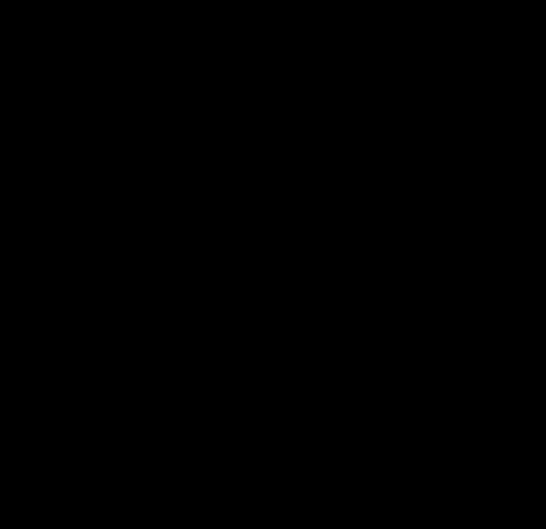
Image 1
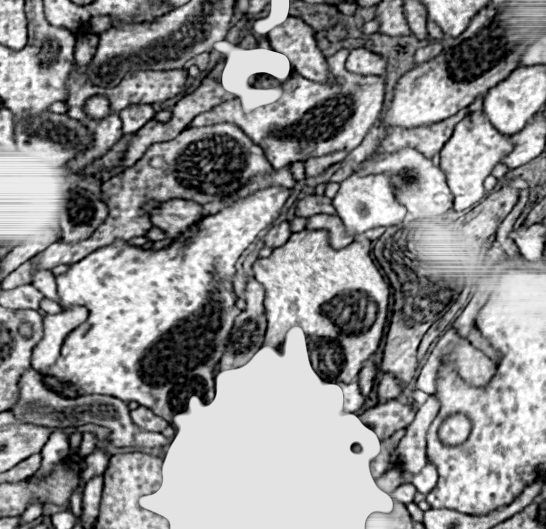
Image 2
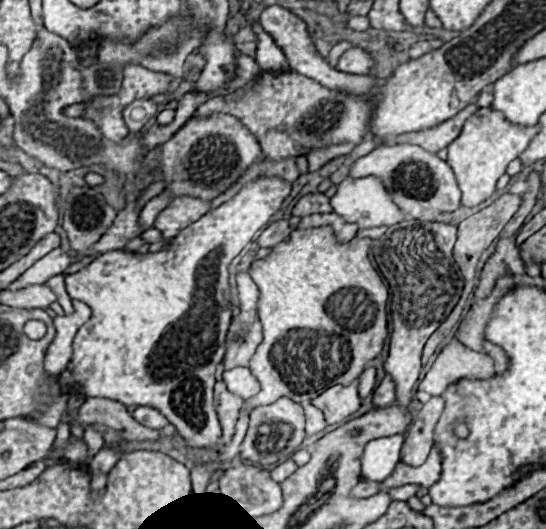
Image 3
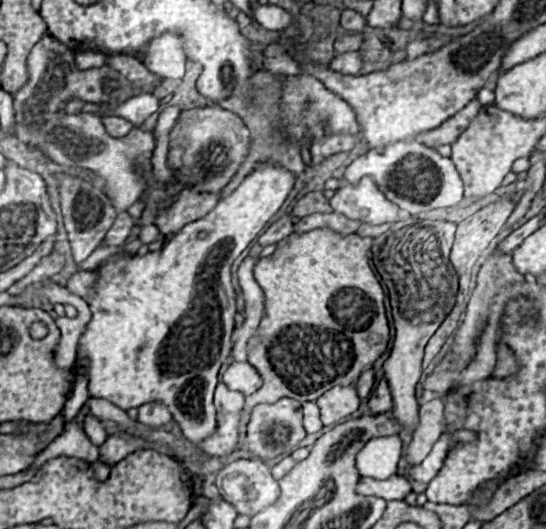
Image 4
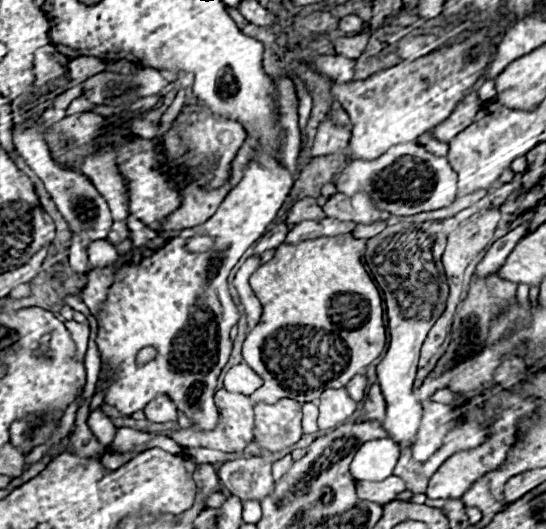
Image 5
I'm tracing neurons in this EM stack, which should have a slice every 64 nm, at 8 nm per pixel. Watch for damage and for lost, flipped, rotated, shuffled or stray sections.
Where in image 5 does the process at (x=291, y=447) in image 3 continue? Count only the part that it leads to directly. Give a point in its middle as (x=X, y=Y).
(x=276, y=426)

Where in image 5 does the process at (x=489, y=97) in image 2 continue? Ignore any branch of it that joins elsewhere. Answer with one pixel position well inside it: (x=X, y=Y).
(x=524, y=84)

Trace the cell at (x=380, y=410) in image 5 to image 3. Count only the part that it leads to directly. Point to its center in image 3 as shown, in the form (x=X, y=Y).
(x=384, y=396)

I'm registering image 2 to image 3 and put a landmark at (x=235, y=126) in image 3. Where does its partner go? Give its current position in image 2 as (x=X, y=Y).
(x=238, y=129)

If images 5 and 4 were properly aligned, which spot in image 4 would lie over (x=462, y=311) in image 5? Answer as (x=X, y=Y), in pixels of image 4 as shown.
(x=470, y=308)

